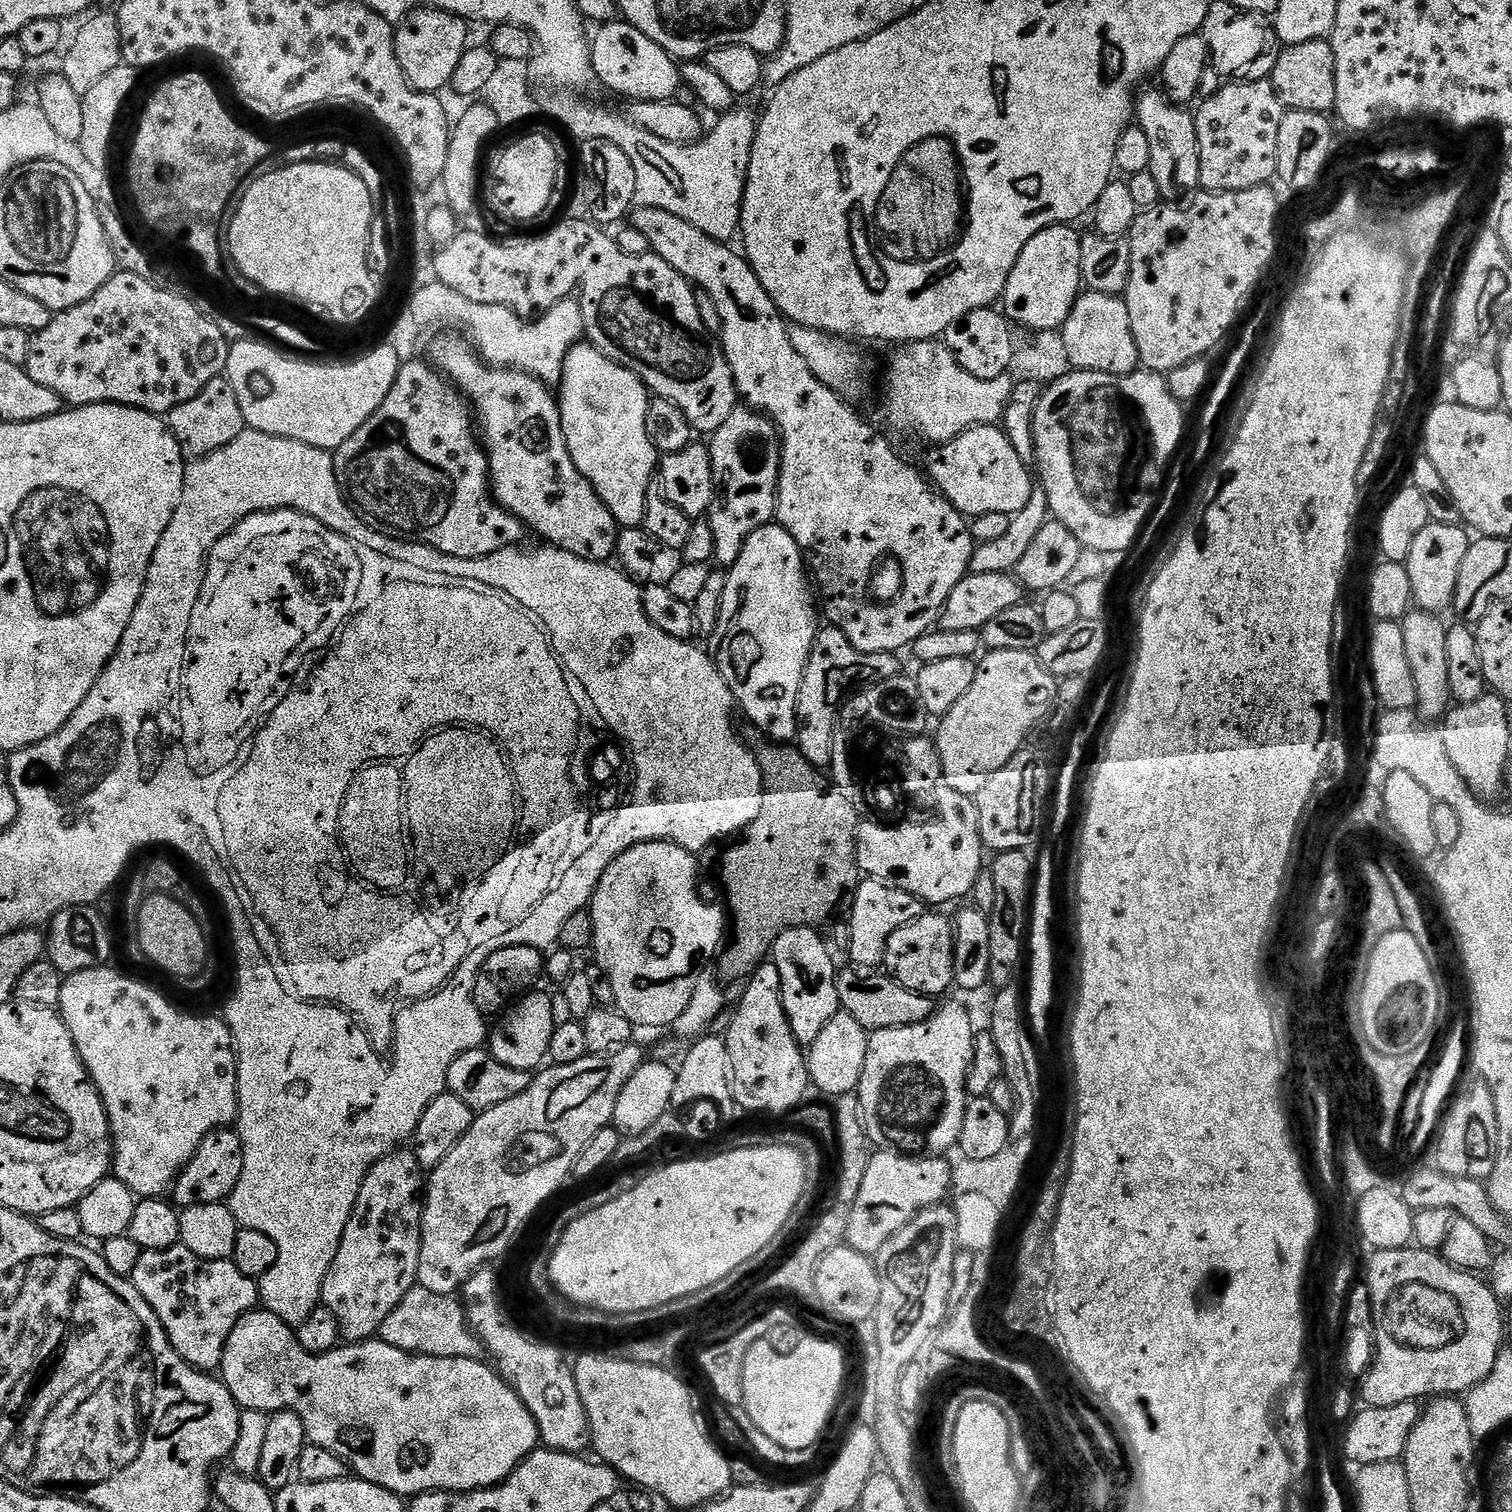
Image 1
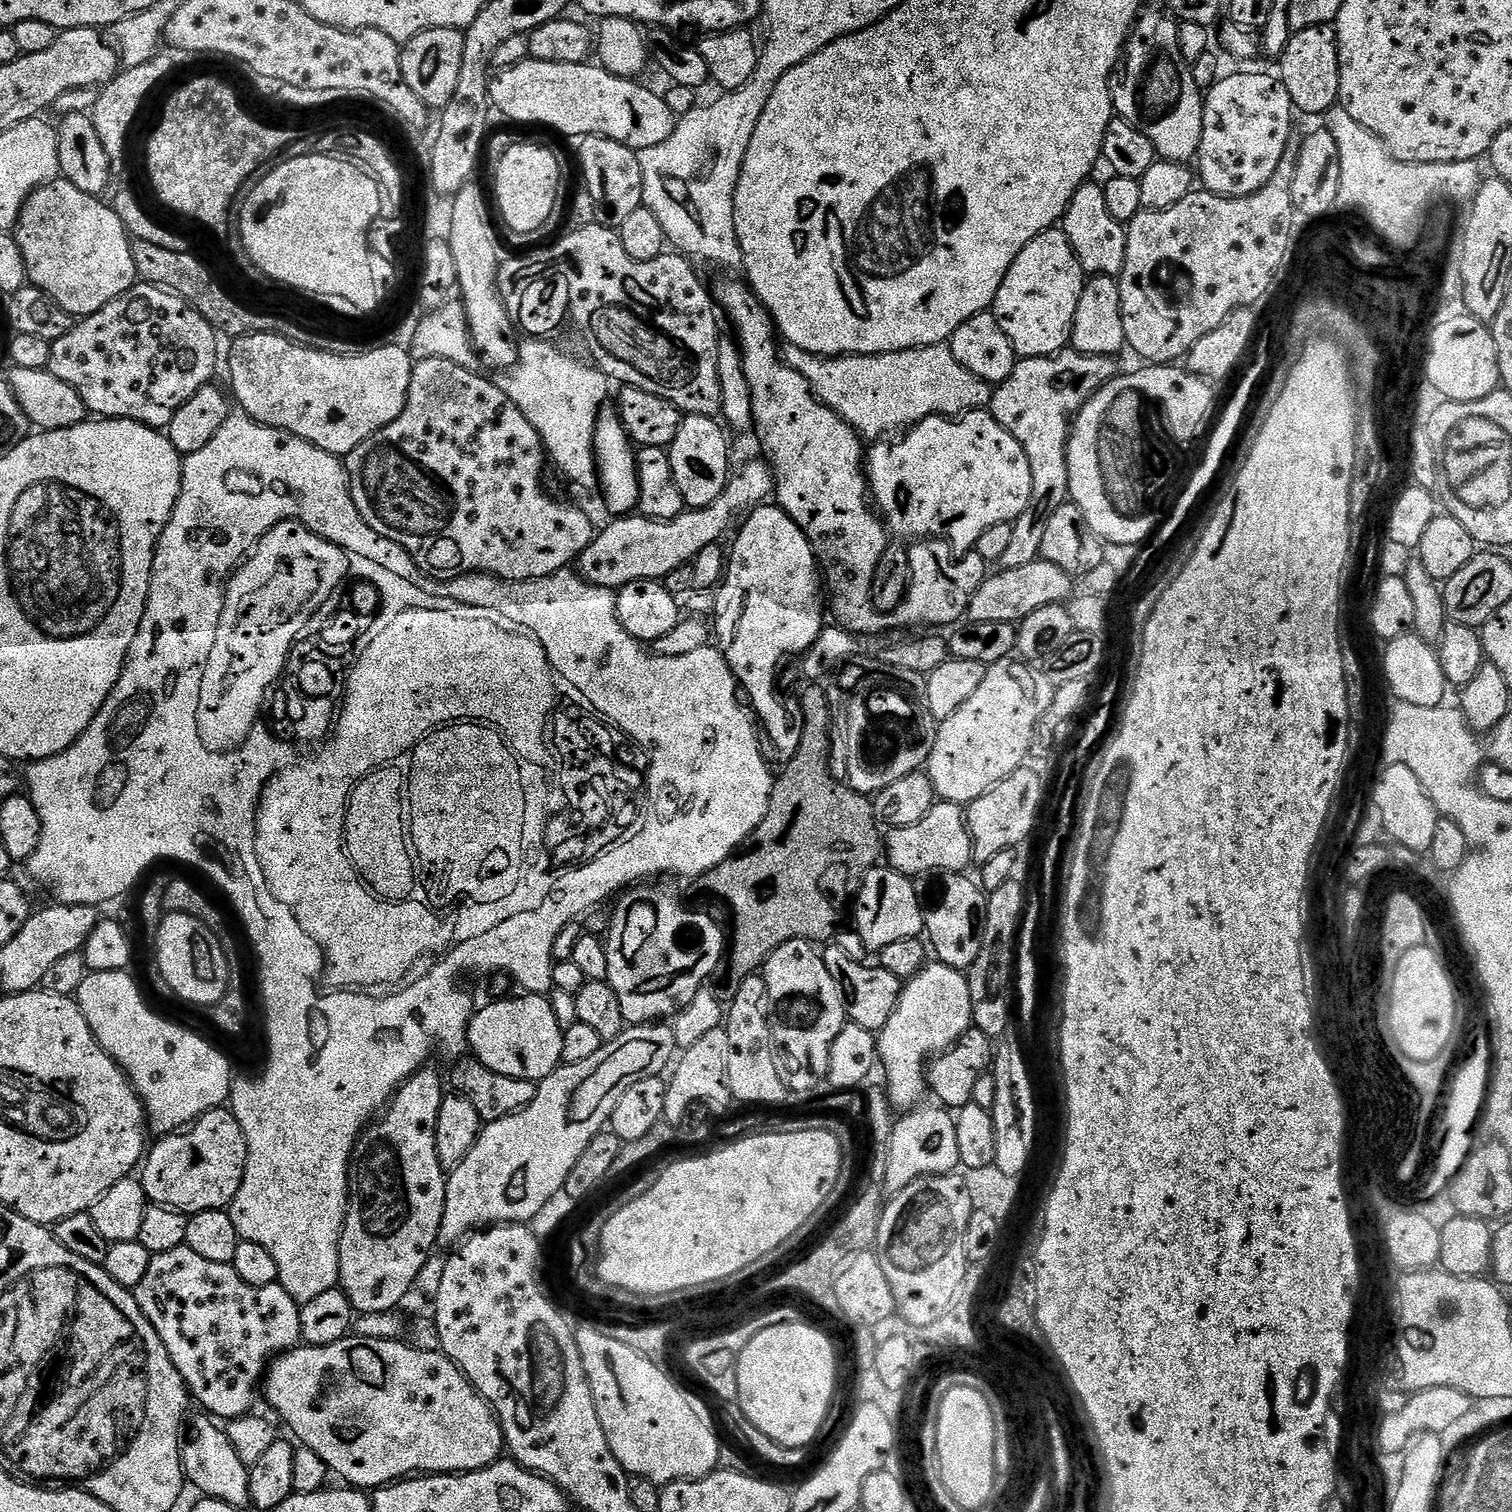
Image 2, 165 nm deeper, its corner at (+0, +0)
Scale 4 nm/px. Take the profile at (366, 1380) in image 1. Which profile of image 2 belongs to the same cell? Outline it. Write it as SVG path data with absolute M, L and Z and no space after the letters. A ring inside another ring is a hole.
M349 1334L344 1339L333 1344L313 1344L311 1346L297 1346L291 1352L281 1352L267 1365L262 1376L262 1396L268 1399L268 1404L288 1423L291 1435L303 1447L314 1450L322 1462L326 1462L329 1473L341 1476L345 1485L357 1490L375 1490L386 1484L395 1484L413 1474L459 1474L462 1472L477 1472L495 1464L501 1459L504 1447L504 1431L500 1428L500 1421L496 1419L492 1407L477 1393L476 1388L460 1372L460 1367L443 1352L437 1350L427 1352L413 1346L411 1343L399 1340L379 1340L378 1338L362 1338Z

